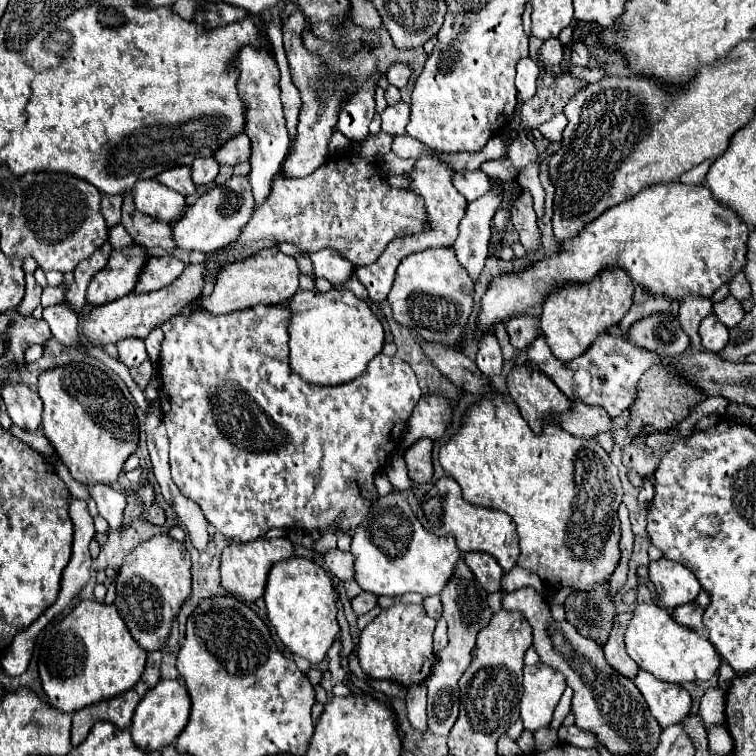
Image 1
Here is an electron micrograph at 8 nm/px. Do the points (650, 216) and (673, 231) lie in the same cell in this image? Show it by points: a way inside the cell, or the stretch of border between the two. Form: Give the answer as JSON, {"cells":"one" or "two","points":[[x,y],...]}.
{"cells":"one","points":[[661,225]]}

